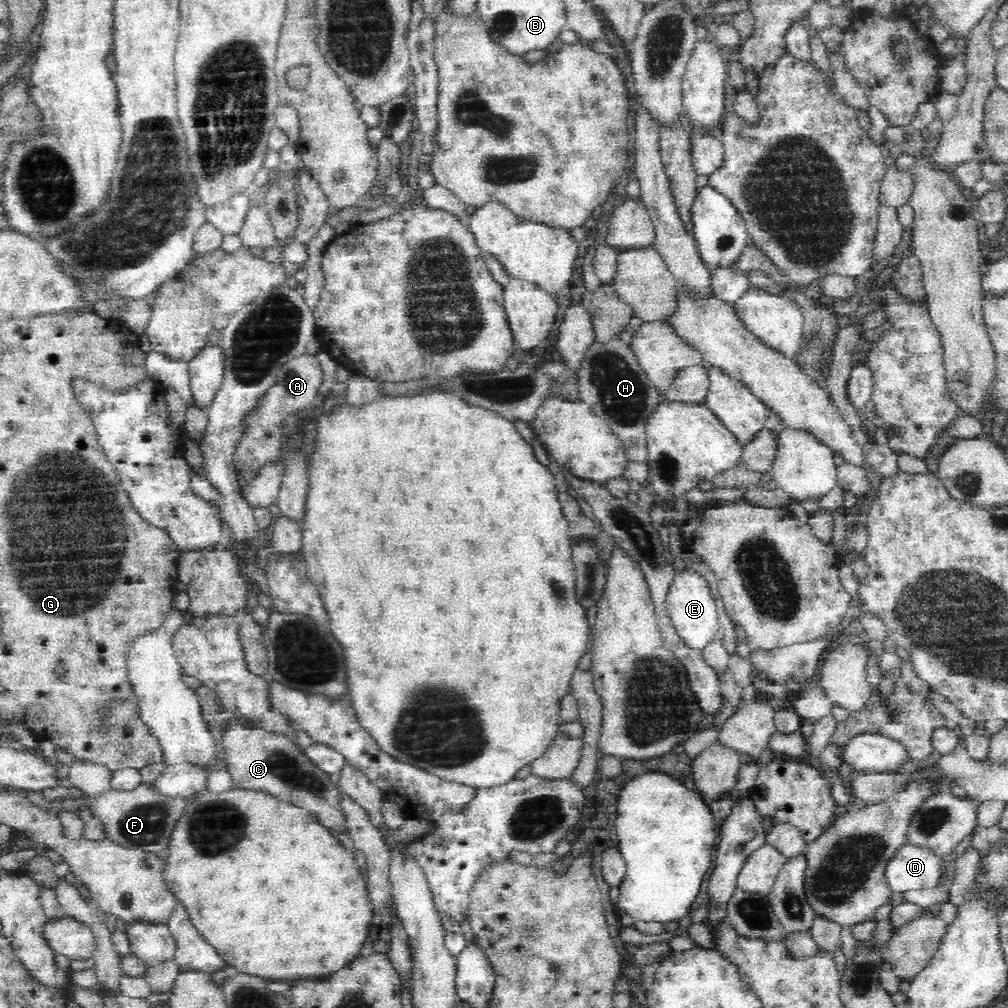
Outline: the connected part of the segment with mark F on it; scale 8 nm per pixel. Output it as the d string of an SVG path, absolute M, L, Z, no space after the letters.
M142 782L132 790L110 789L94 798L86 798L84 804L90 806L94 816L104 821L107 836L118 844L135 848L145 853L156 854L164 864L168 862L167 847L172 831L176 828L179 818L184 816L190 796L170 796L160 792L153 783Z

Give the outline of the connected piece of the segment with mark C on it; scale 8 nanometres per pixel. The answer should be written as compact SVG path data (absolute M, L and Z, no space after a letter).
M234 717L229 720L228 729L224 731L220 741L226 769L232 777L234 788L264 790L284 802L316 812L320 824L332 829L332 834L344 848L350 851L355 849L341 805L345 794L339 787L337 776L328 774L310 760L296 741L278 731L243 727Z

